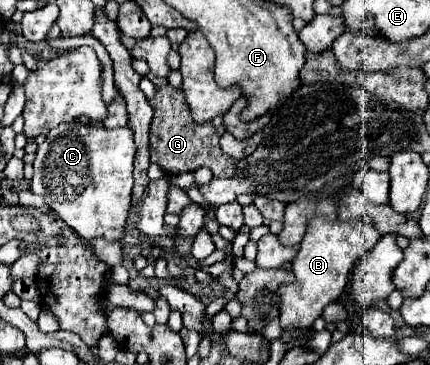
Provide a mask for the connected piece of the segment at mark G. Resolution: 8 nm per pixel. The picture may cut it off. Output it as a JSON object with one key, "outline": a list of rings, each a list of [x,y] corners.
{"outline":[[[157,87],[155,97],[149,101],[153,107],[151,121],[151,163],[157,163],[165,175],[173,177],[185,171],[195,171],[199,167],[209,167],[215,177],[235,175],[237,161],[225,155],[217,143],[217,131],[213,123],[197,125],[193,123],[185,95],[175,87]]]}

